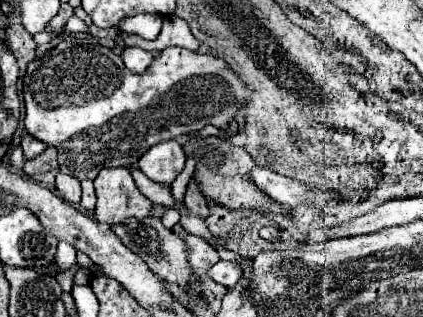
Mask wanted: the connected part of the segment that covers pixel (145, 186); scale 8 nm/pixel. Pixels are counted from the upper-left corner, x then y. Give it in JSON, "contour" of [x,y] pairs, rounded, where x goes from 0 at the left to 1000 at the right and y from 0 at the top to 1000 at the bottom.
{"contour":[[[307,524],[307,543],[312,543],[312,562],[317,562],[317,574],[326,580],[331,606],[336,606],[345,625],[355,625],[359,637],[383,644],[383,650],[392,650],[392,656],[411,650],[411,625],[407,625],[407,606],[402,606],[397,587],[369,580],[369,574],[350,568],[350,562],[340,555],[340,543],[326,536],[322,524]]]}

